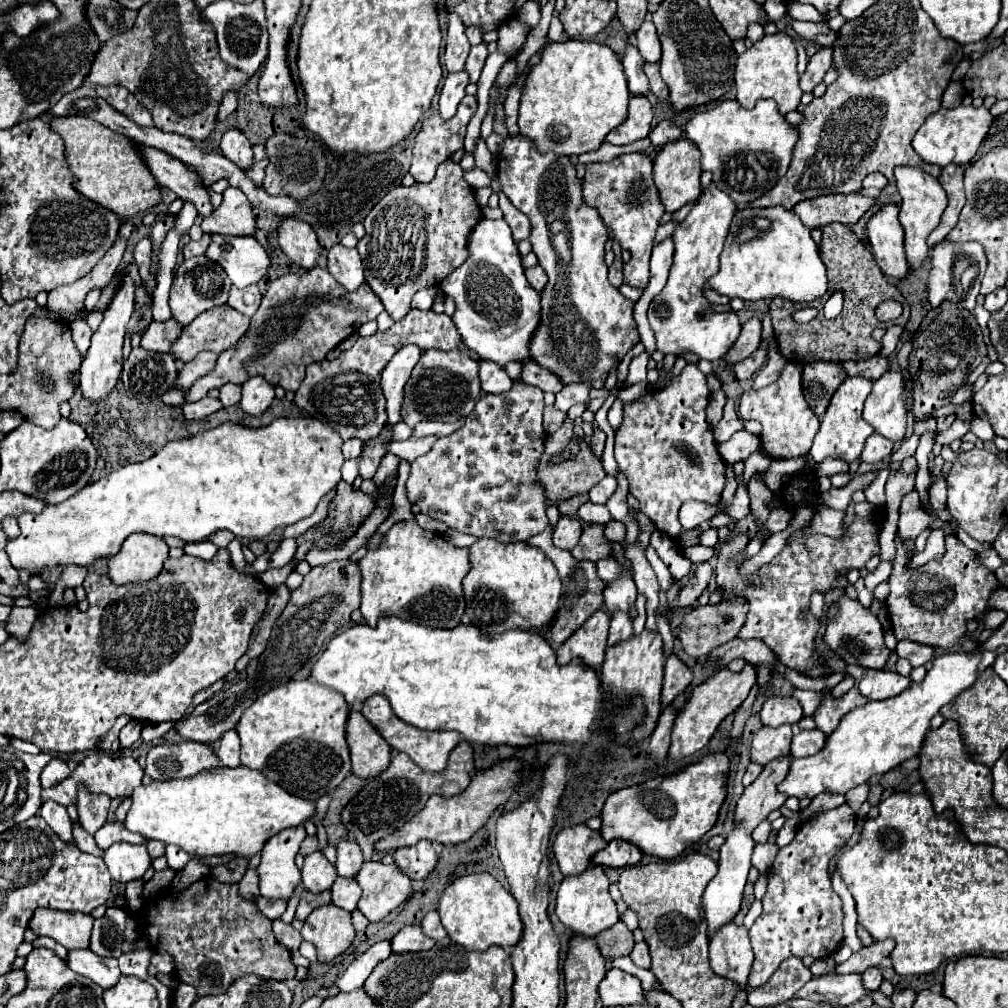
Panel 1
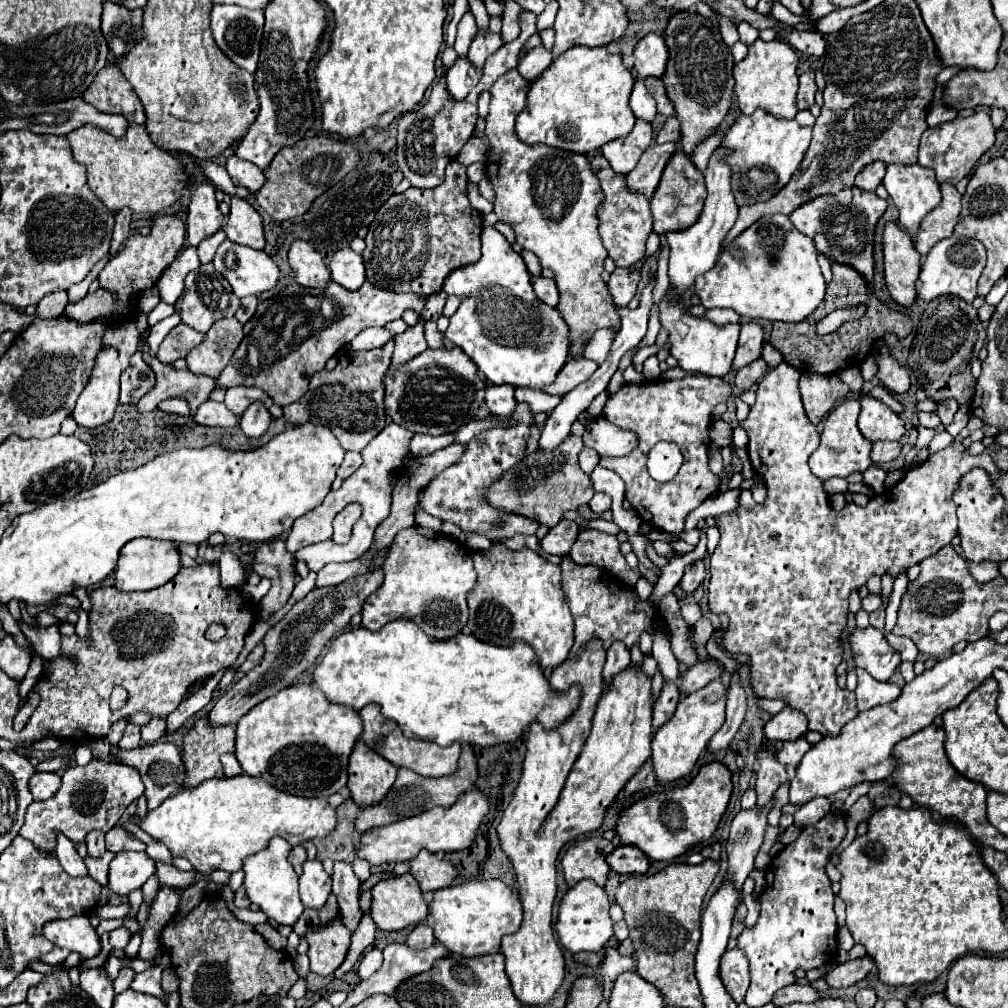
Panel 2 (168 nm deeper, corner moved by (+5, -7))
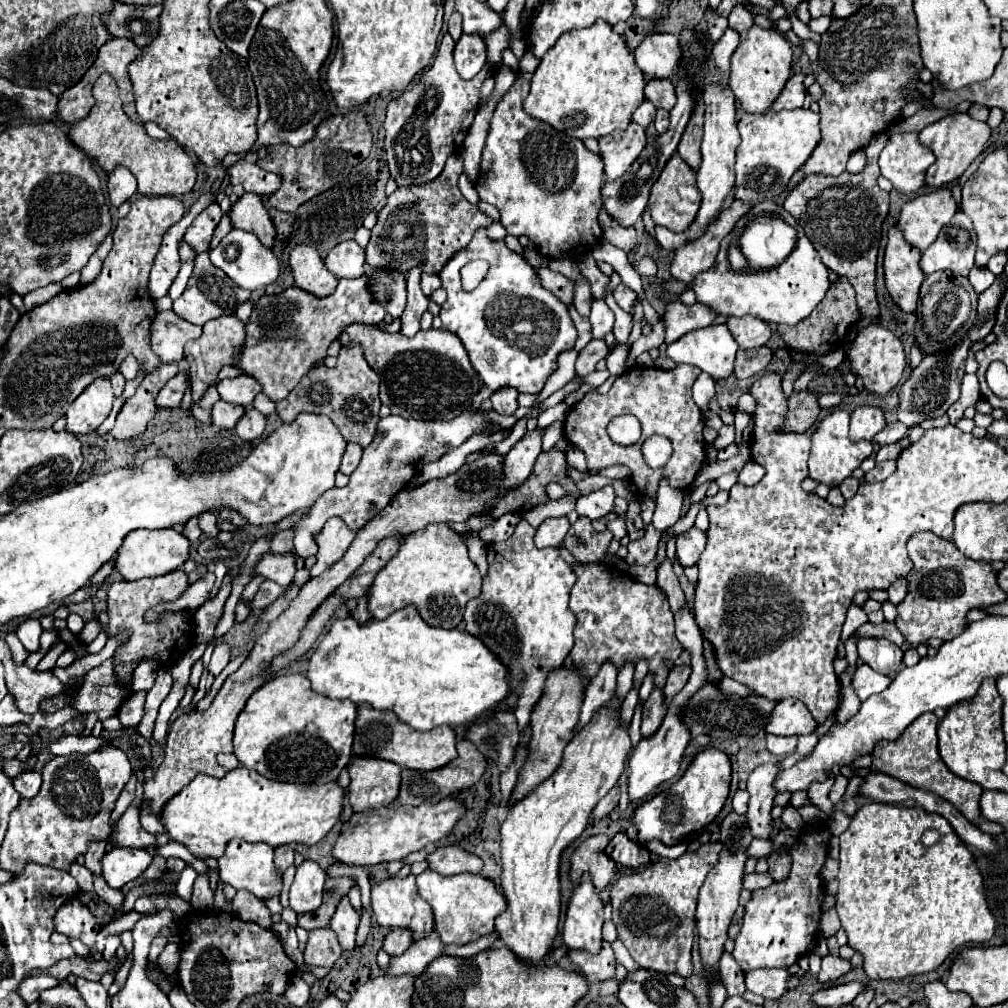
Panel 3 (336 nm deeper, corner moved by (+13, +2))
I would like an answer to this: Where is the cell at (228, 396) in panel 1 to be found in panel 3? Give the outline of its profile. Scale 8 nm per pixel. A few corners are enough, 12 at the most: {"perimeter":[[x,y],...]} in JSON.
{"perimeter":[[243,374],[219,380],[225,402],[249,406],[261,392],[255,378]]}

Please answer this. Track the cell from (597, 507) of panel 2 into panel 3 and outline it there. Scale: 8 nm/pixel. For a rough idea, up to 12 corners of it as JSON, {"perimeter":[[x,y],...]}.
{"perimeter":[[613,486],[579,496],[579,516],[597,520],[615,506]]}

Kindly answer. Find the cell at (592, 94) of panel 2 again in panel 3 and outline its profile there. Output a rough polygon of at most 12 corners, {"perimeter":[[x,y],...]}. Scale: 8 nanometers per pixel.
{"perimeter":[[597,20],[563,34],[523,110],[573,138],[629,126],[645,74]]}

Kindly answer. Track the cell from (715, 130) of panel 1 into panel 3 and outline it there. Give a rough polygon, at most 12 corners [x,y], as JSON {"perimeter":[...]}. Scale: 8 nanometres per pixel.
{"perimeter":[[805,108],[745,114],[737,198],[779,196],[821,142]]}

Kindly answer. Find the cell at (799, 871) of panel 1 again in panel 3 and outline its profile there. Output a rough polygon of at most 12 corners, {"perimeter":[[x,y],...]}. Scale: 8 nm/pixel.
{"perimeter":[[827,828],[789,850],[785,882],[751,892],[733,958],[789,968],[819,934]]}

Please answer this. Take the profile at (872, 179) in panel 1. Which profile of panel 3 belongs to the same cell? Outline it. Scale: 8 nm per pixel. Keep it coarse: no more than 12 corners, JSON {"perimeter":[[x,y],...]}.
{"perimeter":[[857,150],[847,162],[849,172],[861,172],[865,168],[865,152]]}

